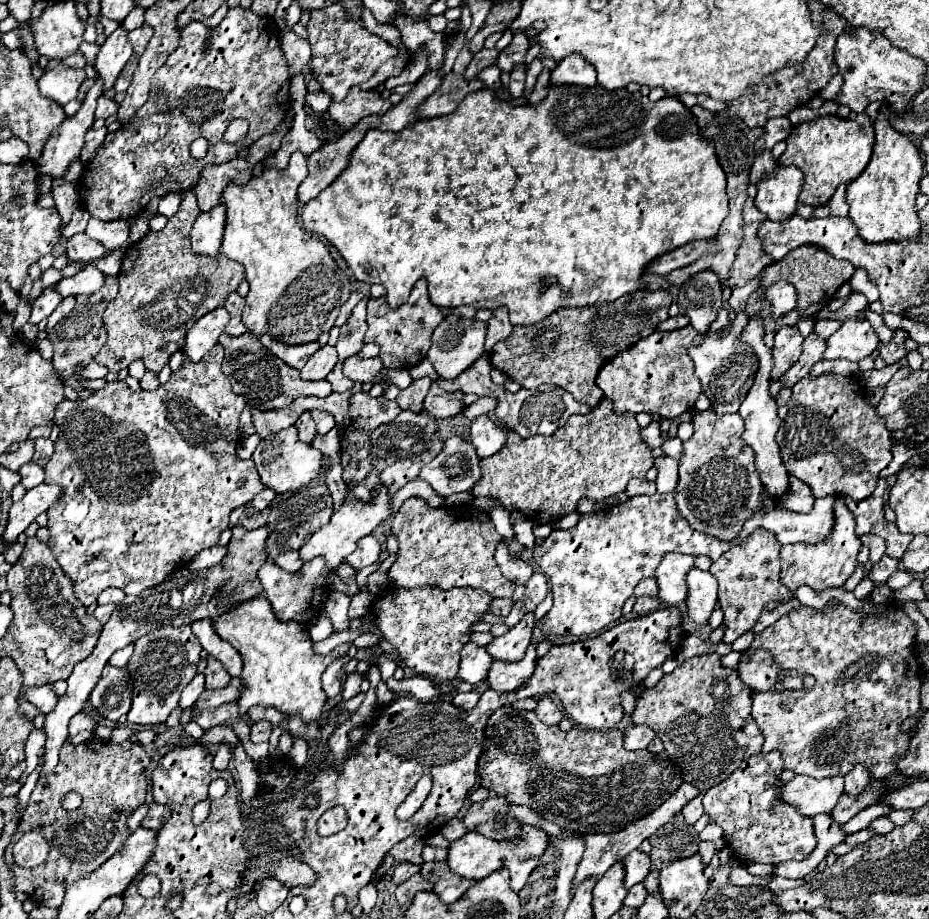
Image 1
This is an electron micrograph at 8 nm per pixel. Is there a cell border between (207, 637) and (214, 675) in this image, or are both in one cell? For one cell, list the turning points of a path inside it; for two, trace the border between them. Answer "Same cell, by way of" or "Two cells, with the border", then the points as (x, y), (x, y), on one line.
Two cells, with the border (206, 657), (211, 656), (217, 658), (226, 667), (226, 670), (229, 672), (229, 675), (232, 678)

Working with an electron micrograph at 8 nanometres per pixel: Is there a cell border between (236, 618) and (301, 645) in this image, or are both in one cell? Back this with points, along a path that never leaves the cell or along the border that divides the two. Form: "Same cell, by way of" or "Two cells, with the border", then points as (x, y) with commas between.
Same cell, by way of (260, 642), (283, 659)

